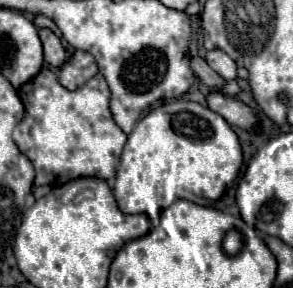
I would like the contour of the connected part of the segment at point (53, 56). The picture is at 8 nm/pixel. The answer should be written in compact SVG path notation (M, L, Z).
M39 29L39 37L45 49L45 63L51 67L61 67L65 63L65 49L59 41L59 37L49 29Z

